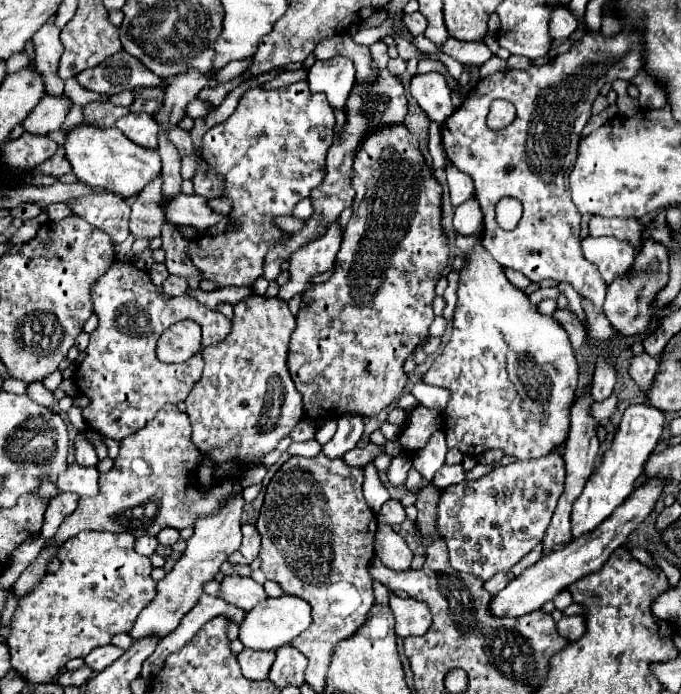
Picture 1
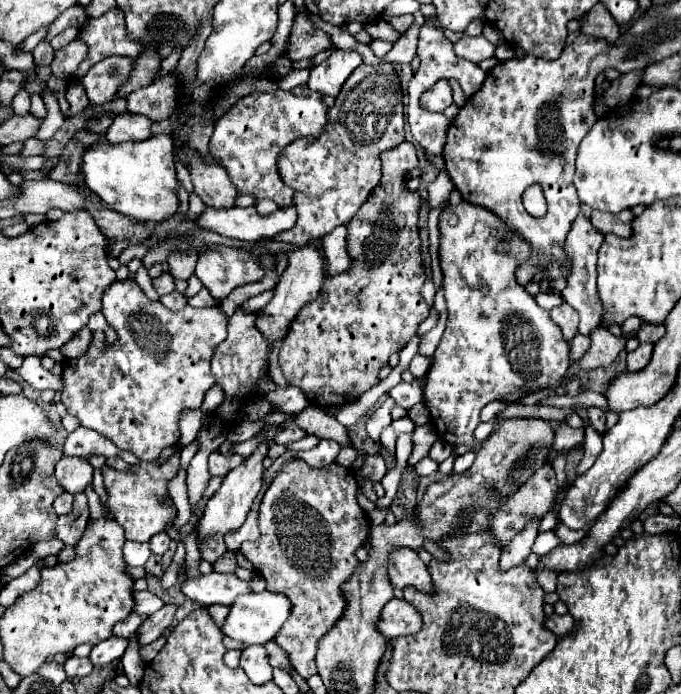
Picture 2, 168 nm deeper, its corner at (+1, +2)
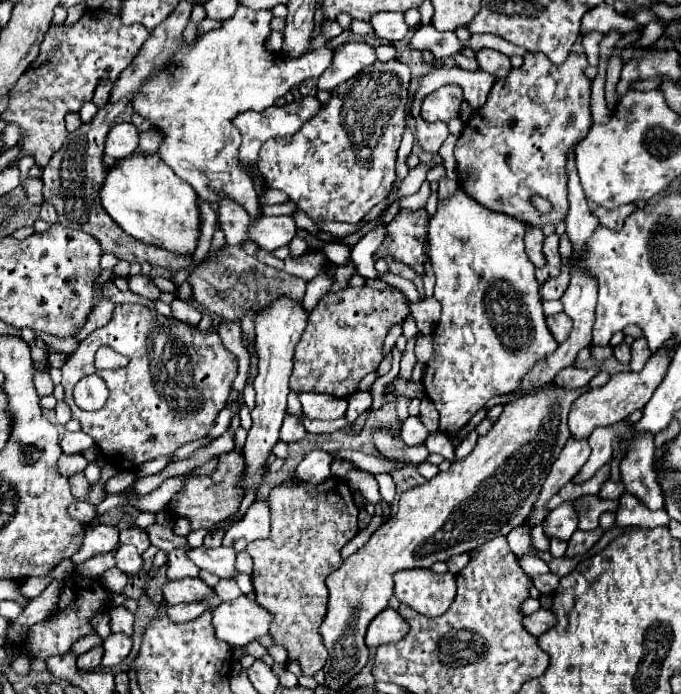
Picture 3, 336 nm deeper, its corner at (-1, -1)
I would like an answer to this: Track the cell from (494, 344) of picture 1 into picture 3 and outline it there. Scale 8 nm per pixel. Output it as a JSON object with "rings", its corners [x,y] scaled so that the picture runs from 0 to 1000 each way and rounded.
{"rings":[[[677,269],[662,287],[645,290],[630,321],[630,373],[639,390],[639,431],[648,437],[648,460],[636,477],[636,514],[624,526],[621,558],[648,598],[645,621],[662,627],[674,621],[721,572],[750,566],[768,540],[818,494],[800,468],[786,382],[768,356],[771,324],[747,310],[727,307],[692,287]]]}

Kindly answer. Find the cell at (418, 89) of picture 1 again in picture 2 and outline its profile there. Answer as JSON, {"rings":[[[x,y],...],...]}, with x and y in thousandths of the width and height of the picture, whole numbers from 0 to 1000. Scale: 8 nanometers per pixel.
{"rings":[[[656,115],[639,118],[630,130],[618,135],[618,153],[630,161],[651,161],[662,150],[665,150],[665,138],[662,138],[662,124]]]}

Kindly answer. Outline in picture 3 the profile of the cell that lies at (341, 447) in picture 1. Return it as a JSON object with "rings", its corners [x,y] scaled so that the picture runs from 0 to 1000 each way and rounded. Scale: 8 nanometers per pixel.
{"rings":[[[457,650],[448,656],[448,661],[436,670],[436,690],[445,696],[474,696],[486,687],[483,670],[489,659],[480,650]]]}

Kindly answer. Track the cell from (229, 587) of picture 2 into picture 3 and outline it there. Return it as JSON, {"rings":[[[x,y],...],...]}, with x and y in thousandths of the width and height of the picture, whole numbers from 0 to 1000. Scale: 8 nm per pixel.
{"rings":[[[269,831],[263,837],[245,837],[236,846],[239,852],[239,869],[245,875],[260,869],[280,869],[292,863],[304,863],[310,857],[310,849],[289,831]]]}

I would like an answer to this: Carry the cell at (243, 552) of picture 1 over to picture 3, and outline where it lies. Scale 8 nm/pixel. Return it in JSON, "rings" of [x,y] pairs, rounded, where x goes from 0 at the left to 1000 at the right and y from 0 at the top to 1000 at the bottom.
{"rings":[[[377,719],[360,739],[357,751],[333,762],[327,785],[342,788],[348,797],[357,794],[369,780],[389,777],[395,771],[395,728],[389,719]]]}

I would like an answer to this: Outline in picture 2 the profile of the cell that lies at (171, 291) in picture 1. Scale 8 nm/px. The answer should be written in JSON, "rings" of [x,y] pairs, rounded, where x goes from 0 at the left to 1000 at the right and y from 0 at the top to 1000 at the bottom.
{"rings":[[[239,392],[233,401],[225,403],[225,412],[228,412],[231,424],[239,427],[239,424],[248,424],[248,421],[257,418],[257,403],[254,403],[254,398],[248,392]]]}

